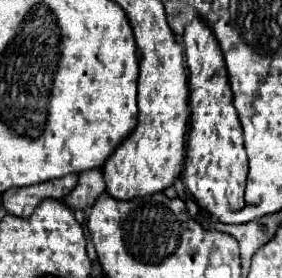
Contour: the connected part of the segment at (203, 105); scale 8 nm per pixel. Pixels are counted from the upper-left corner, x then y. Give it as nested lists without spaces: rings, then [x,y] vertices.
[[[194,19],[190,25],[186,25],[182,41],[188,65],[188,103],[192,111],[182,181],[204,213],[218,221],[226,221],[226,213],[240,211],[246,205],[244,187],[248,175],[248,159],[244,151],[242,125],[232,105],[226,65],[222,61],[214,33],[210,33],[204,21]]]

